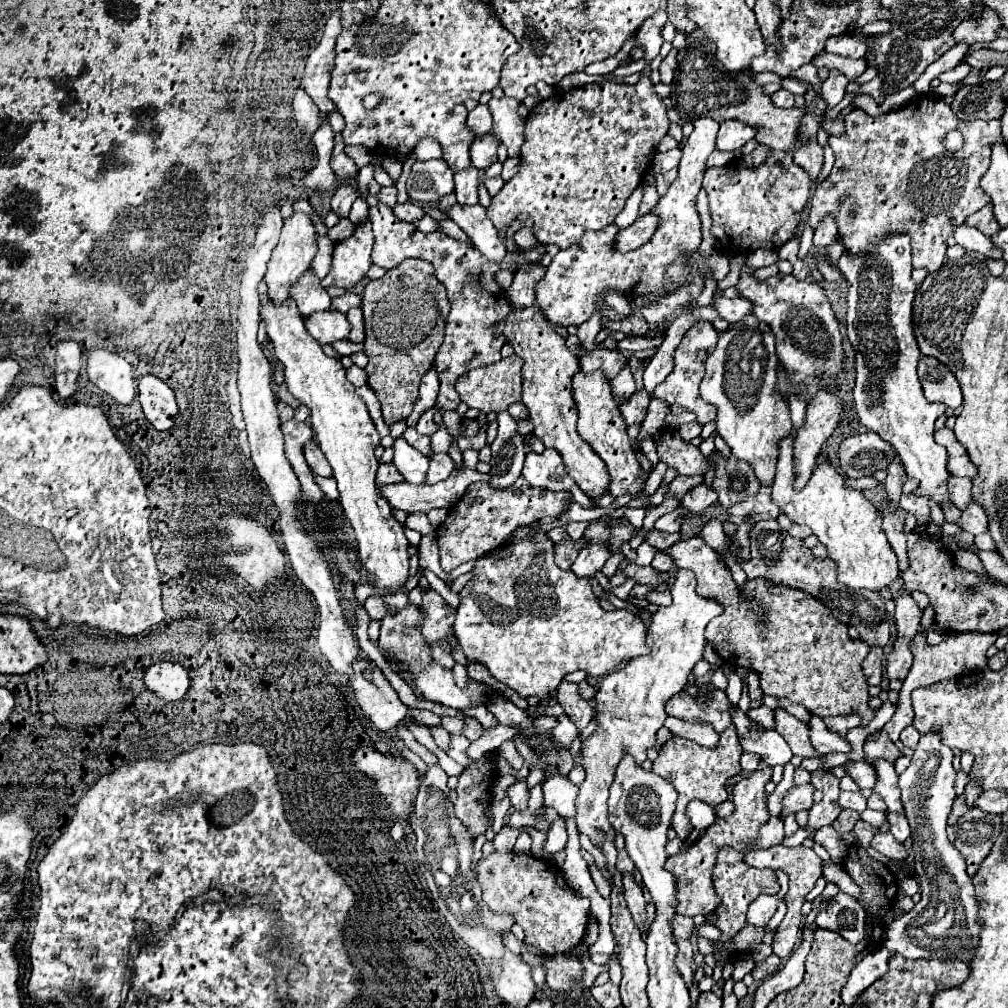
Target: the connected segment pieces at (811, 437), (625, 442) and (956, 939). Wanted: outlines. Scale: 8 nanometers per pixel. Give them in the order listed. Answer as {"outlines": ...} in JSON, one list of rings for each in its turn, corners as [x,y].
{"outlines":[[[[820,389],[818,395],[808,403],[806,425],[796,433],[796,487],[804,487],[806,479],[810,479],[810,471],[814,469],[820,447],[840,423],[840,413],[840,399],[824,389]]],[[[578,371],[572,379],[572,387],[574,387],[576,405],[578,405],[578,433],[606,463],[606,467],[610,471],[610,477],[612,477],[610,493],[614,497],[630,495],[632,499],[642,499],[646,509],[656,509],[656,505],[650,503],[650,495],[644,493],[644,483],[646,481],[640,475],[642,469],[640,469],[640,465],[636,461],[636,455],[630,447],[630,437],[626,433],[626,423],[620,415],[620,409],[614,403],[608,379],[602,375],[602,371],[594,371],[594,373]]],[[[928,731],[920,737],[910,767],[900,775],[902,803],[914,835],[914,871],[922,901],[884,927],[882,945],[906,959],[962,959],[970,963],[980,943],[982,925],[978,923],[980,907],[974,897],[974,885],[966,873],[964,857],[946,835],[946,819],[956,799],[952,759],[952,749],[942,743],[940,733]]]]}

